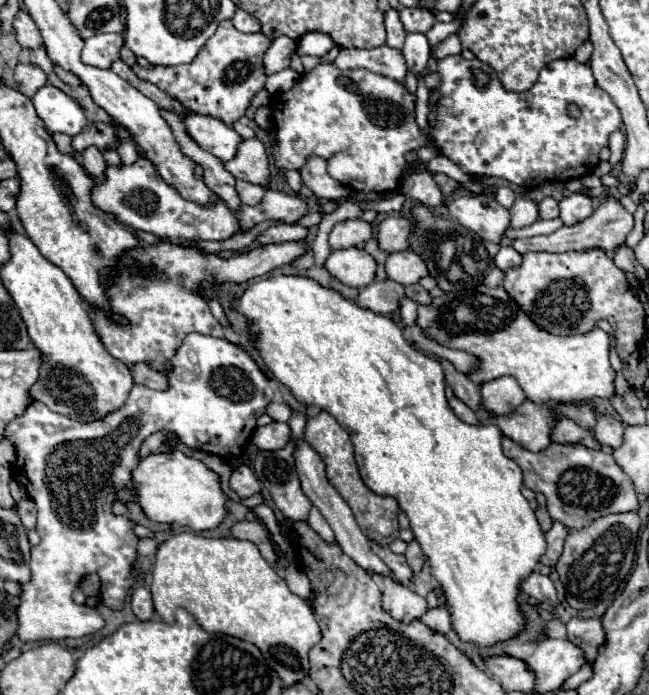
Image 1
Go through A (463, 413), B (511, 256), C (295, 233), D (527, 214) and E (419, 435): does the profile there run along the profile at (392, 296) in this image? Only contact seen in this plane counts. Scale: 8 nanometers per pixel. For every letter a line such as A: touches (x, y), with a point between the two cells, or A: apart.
A: apart
B: apart
C: apart
D: apart
E: touches (370, 310)

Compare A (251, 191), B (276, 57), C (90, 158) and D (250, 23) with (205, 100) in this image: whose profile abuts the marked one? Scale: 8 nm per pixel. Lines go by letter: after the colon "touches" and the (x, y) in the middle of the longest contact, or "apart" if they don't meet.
A: apart
B: touches (262, 60)
C: apart
D: touches (241, 31)

